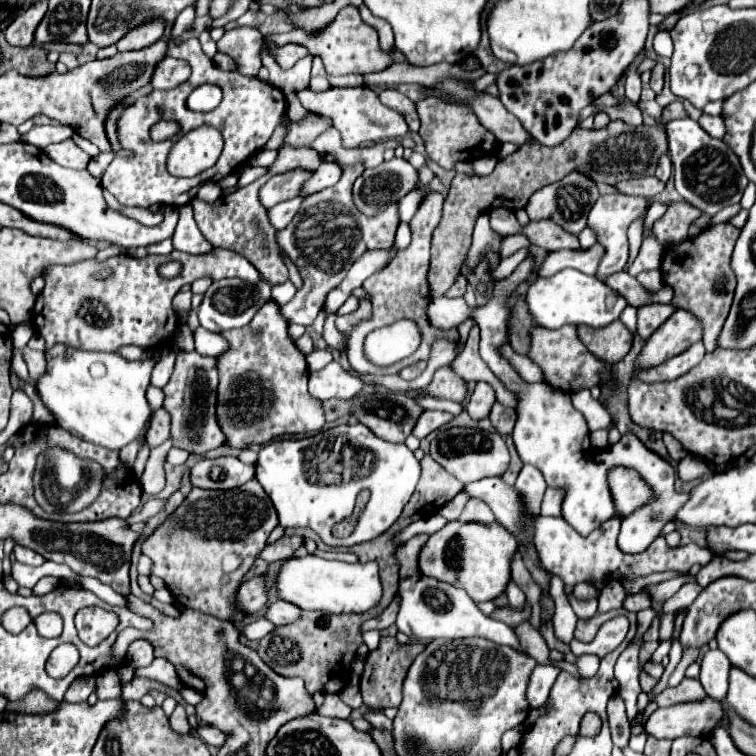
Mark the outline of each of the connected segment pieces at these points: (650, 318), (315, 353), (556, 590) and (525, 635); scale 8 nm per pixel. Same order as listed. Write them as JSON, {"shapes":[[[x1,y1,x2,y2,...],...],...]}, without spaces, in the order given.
{"shapes":[[[651,303,651,305,643,305,637,309,637,333,643,341,647,341,651,337,651,333,669,319,669,315,675,311,675,307,669,305,661,305,661,303]],[[315,349,305,355,306,363,310,372,318,371,333,360,332,354,327,349]],[[551,575,551,591,549,593,555,601,555,615,553,615,553,621,551,621,553,629,555,629,555,637,569,645,571,639,573,639,575,625,577,625,577,615,571,609,563,581,555,575]],[[519,623,519,627,513,627,521,647,533,655,538,660,538,664,550,665,553,662,549,658,550,649,545,640,542,638,540,631,535,627,531,627,531,623]]]}

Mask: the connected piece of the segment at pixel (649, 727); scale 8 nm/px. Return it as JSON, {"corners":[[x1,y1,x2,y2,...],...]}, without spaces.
{"corners":[[707,697,699,703,679,703,679,705,673,705,673,707,657,709,643,723,643,729,645,729,647,735,655,735,657,739,677,739,677,737,683,737,683,735,699,737,699,735,707,735,721,719,723,719,723,703]]}

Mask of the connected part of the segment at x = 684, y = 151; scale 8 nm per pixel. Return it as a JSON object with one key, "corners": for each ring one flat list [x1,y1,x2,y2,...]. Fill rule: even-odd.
{"corners":[[689,117,669,121,667,135,669,135,669,155,673,161,675,189,687,203,713,217,721,209,741,201,741,195,749,179,747,175,743,175,739,157,731,153,731,147,727,147,727,143,707,135,707,131]]}

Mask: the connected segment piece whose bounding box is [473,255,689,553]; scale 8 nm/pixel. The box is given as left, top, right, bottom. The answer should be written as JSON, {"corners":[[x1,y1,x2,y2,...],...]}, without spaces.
{"corners":[[529,255,523,259,517,269,507,279,495,279,493,289,485,305,475,309,475,323,481,327,481,359,489,365,489,369,501,379,501,383,515,395,517,399,517,423,513,429,513,443,523,463,535,465,547,485,565,487,567,495,563,501,563,517,565,521,575,527,583,537,601,527,603,521,613,517,613,499,607,487,607,469,615,465,625,465,637,469,643,479,653,487,655,501,643,509,637,509,621,523,619,533,619,549,625,553,641,553,645,551,653,539,661,533,663,525,673,519,675,511,683,507,689,493,675,493,673,489,673,465,661,457,659,453,651,451,637,435,627,433,619,441,605,449,594,449,589,440,589,431,585,417,573,407,571,397,565,391,555,391,547,383,527,383,521,375,517,375,515,367,509,359,501,355,501,347,509,343,509,297,517,291,517,287,535,273,535,257]]}

